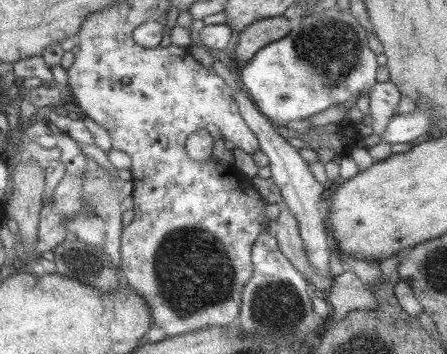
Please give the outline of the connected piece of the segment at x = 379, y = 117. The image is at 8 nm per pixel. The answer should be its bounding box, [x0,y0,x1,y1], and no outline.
[368,80,400,136]

